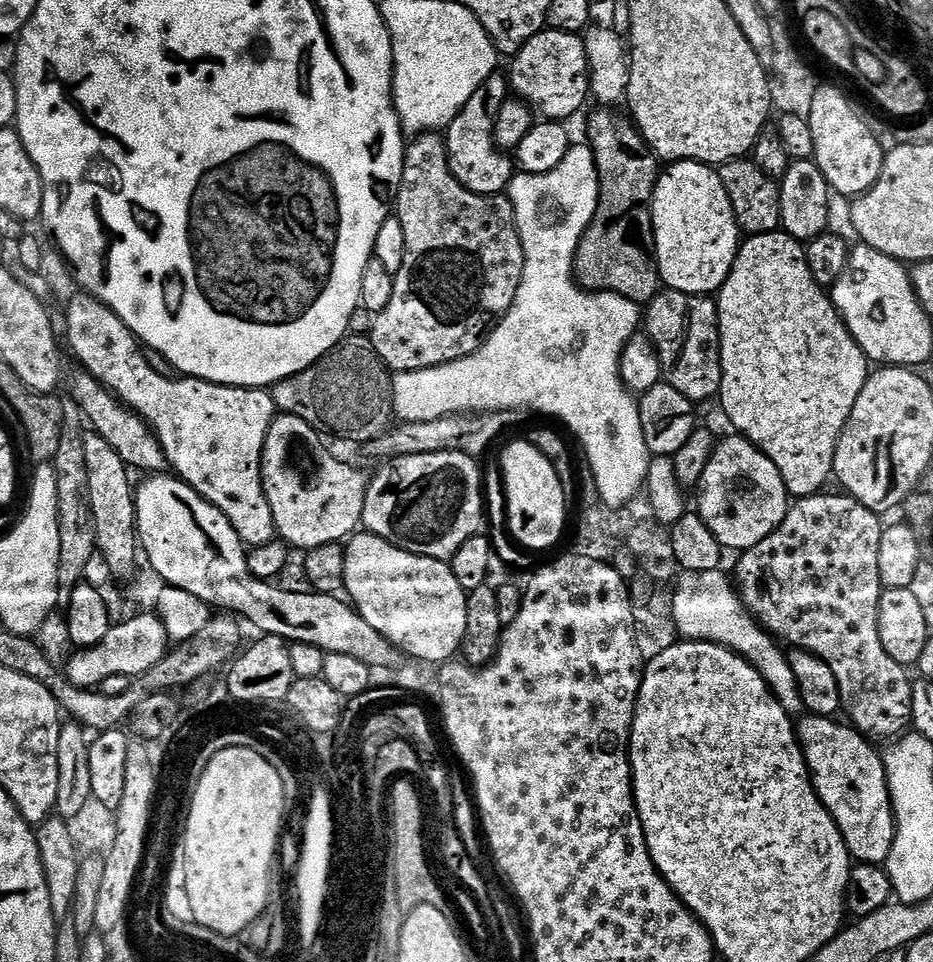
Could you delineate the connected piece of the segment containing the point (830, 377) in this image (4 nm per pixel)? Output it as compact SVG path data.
M783 230L767 232L761 236L748 236L740 245L740 251L736 253L736 261L726 278L726 282L720 287L716 300L716 313L720 319L720 365L722 366L722 382L720 383L720 395L718 403L724 407L728 420L740 431L739 435L749 440L758 451L764 452L774 466L778 466L778 474L782 474L782 482L786 486L789 497L803 498L814 496L821 491L820 488L827 482L828 476L834 472L834 458L836 447L840 441L842 430L854 410L854 402L858 402L858 394L862 394L862 386L870 375L870 361L858 346L858 342L848 332L844 319L840 317L836 307L832 304L832 297L810 274L808 254L805 245L795 240Z

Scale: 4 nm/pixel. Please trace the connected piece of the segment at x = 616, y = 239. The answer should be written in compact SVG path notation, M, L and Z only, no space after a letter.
M600 110L589 115L587 143L592 146L596 169L600 179L600 201L590 226L584 231L580 245L576 247L574 275L581 288L590 292L613 292L641 306L647 305L662 290L660 271L656 265L656 254L652 242L652 195L662 171L661 161L649 148L640 129L627 115L619 116L616 110Z

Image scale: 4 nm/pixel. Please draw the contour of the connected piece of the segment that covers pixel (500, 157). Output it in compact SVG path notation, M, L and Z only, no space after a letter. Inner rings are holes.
M493 74L490 78L486 78L486 82L482 82L482 86L474 90L470 102L466 102L466 106L446 129L448 165L454 178L458 178L458 182L462 182L466 190L483 196L499 196L507 193L514 175L513 157L499 148L494 136L496 115L510 96L509 77L500 75Z

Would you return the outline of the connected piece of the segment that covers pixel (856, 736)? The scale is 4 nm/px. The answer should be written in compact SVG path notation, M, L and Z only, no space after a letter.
M811 714L800 721L798 739L804 750L804 761L808 763L812 785L824 808L840 827L849 856L861 864L883 865L896 837L896 819L892 813L883 755L869 737L847 723L835 724L835 719Z

